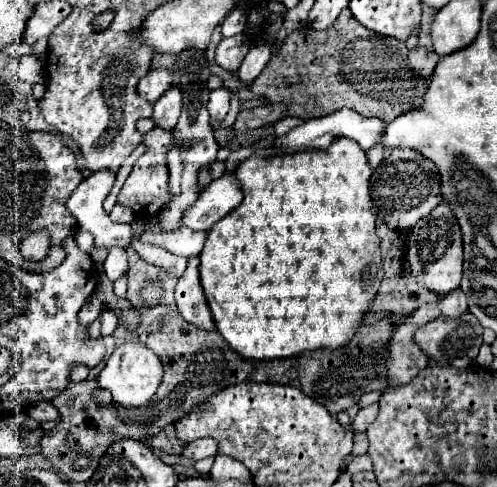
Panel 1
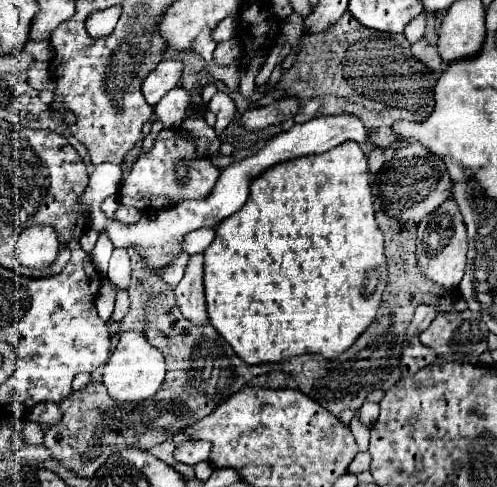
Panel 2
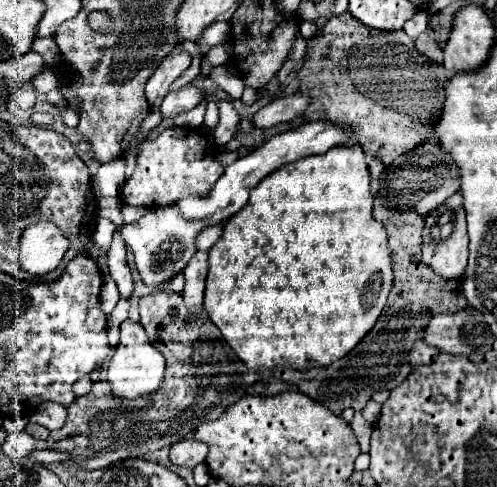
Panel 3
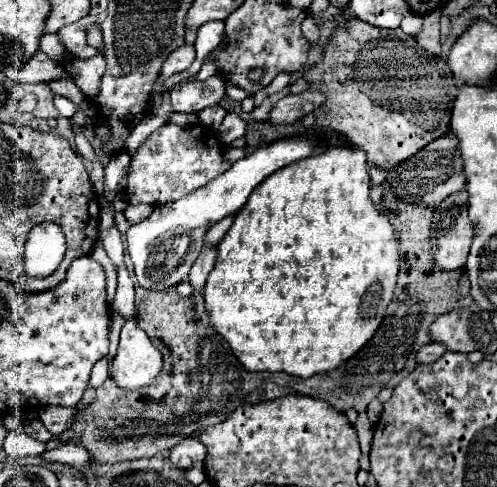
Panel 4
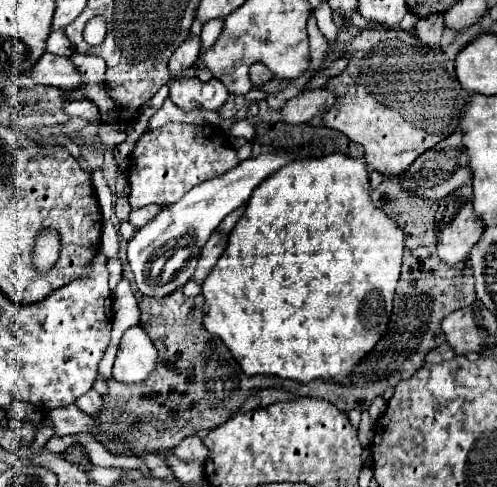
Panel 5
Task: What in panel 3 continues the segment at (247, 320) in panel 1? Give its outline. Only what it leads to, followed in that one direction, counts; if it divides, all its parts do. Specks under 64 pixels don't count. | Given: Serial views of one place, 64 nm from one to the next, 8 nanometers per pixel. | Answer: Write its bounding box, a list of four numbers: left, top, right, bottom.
[204,146,394,370]

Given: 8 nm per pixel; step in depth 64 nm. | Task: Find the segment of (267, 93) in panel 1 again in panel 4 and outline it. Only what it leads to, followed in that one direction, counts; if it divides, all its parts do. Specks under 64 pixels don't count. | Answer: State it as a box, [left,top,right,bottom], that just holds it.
[304,20,458,170]

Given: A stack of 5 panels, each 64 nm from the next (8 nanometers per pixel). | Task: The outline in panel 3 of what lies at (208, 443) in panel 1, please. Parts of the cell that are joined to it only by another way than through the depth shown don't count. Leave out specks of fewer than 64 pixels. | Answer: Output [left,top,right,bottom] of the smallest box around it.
[170,440,208,468]

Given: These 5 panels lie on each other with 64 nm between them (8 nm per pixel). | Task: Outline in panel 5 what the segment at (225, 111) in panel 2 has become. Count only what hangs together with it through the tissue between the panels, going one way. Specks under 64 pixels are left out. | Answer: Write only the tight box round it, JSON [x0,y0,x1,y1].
[228,120,256,142]

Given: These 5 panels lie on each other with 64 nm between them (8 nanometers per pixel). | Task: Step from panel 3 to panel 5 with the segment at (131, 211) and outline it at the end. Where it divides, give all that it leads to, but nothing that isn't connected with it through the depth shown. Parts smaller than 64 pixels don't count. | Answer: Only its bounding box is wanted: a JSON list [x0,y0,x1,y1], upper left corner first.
[130,204,162,228]

